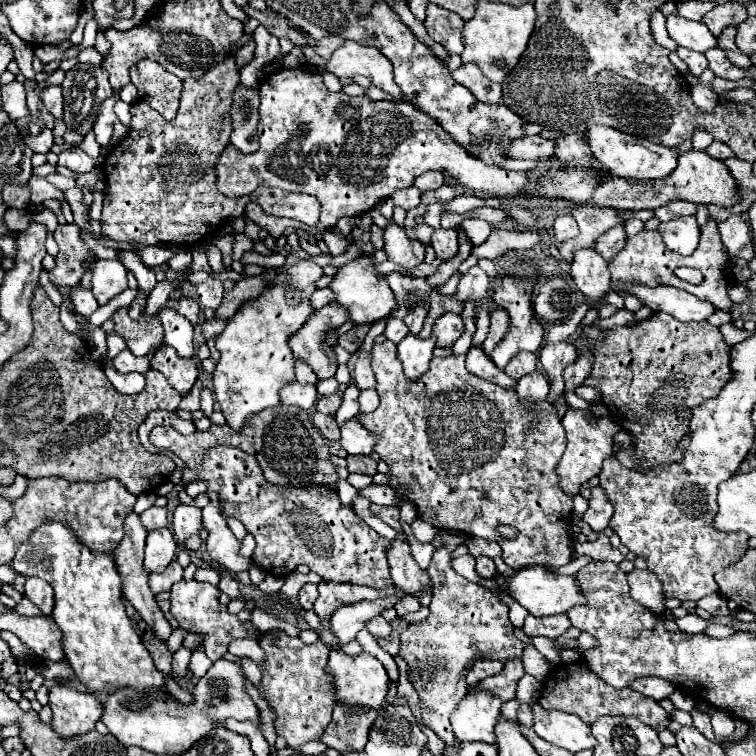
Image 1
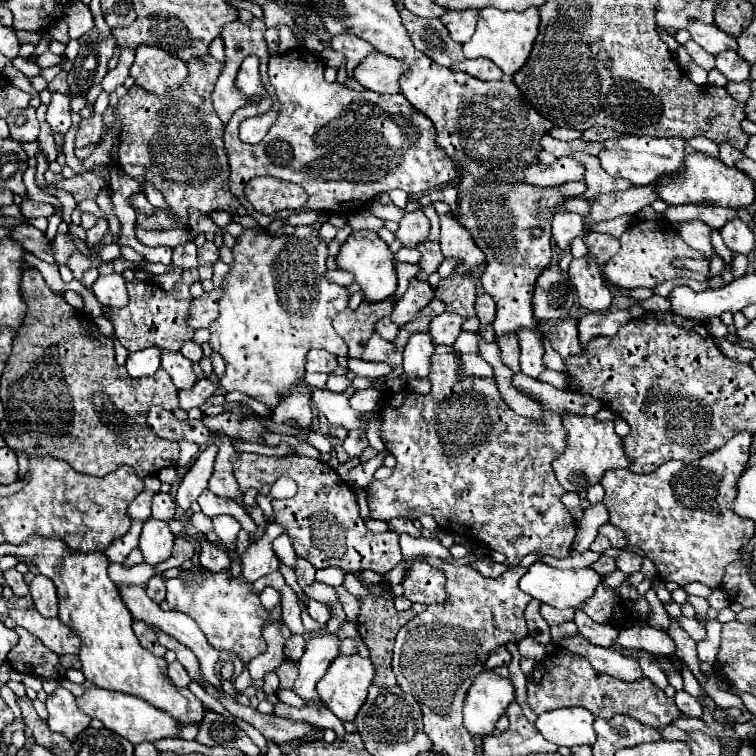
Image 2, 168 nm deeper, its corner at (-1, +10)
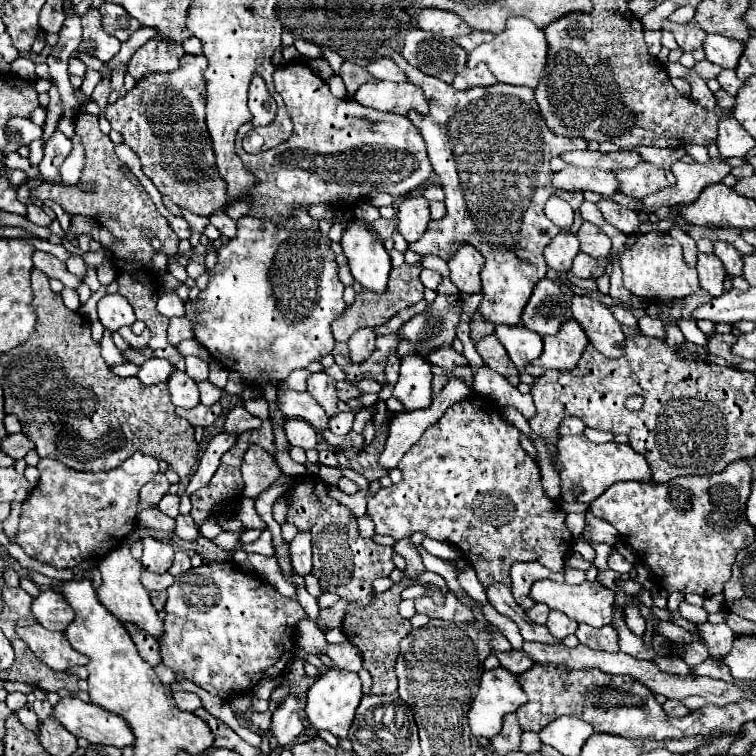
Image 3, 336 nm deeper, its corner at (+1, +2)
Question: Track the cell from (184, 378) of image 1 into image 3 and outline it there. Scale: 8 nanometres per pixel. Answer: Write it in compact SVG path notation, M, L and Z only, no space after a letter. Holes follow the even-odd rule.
M175 370L167 382L169 386L169 394L171 394L171 402L175 406L181 408L195 408L199 404L199 390L197 390L197 382L193 378L189 378L185 372Z

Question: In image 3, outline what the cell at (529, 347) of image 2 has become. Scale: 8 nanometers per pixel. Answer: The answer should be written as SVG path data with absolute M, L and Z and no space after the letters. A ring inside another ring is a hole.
M495 326L495 336L507 350L511 362L517 366L519 372L525 370L525 364L539 358L543 352L541 336L525 326Z

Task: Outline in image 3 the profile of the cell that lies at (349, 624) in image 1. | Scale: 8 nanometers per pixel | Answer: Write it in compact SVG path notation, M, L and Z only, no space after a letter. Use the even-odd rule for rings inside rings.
M287 696L283 706L273 712L273 722L269 732L275 736L279 746L289 746L295 736L303 730L303 722L299 718L299 700L295 696Z

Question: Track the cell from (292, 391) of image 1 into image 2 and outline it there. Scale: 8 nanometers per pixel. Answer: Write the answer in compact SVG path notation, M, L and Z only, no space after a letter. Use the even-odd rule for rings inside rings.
M299 382L293 386L293 390L283 396L273 410L271 420L273 422L295 422L299 428L307 428L313 420L313 410L311 410L311 386L305 382Z

